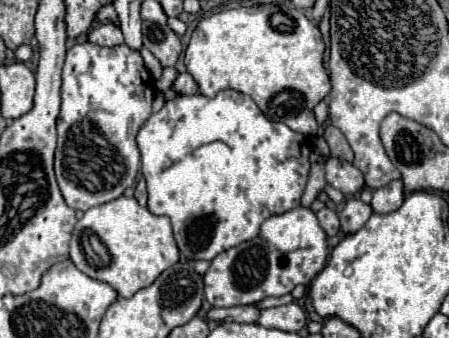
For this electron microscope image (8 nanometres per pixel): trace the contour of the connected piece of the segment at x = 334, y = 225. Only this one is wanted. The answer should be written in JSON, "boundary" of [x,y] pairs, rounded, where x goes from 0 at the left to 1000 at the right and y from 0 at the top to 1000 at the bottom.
{"boundary":[[[722,612],[722,618],[713,618],[704,636],[708,636],[708,654],[713,654],[713,672],[726,683],[731,701],[744,701],[744,695],[757,683],[757,654],[753,654],[748,624]]]}

